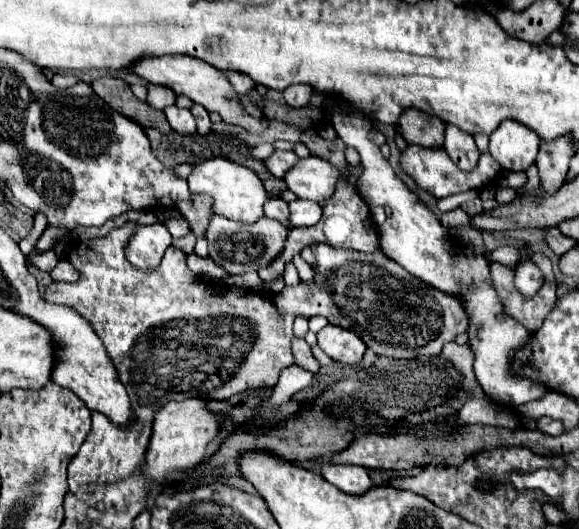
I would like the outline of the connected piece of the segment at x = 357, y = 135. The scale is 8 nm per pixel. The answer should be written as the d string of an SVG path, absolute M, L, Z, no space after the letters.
M334 104L332 126L338 132L338 138L344 144L354 146L362 156L364 172L356 180L360 196L370 206L388 206L392 210L392 214L378 230L382 252L394 262L398 262L402 268L406 268L412 276L424 280L426 284L444 294L462 300L462 306L468 314L466 334L468 334L468 346L474 352L474 374L480 386L484 388L486 396L494 402L502 402L502 406L520 406L524 402L542 398L548 392L546 386L534 384L534 380L526 380L524 376L518 376L512 370L514 354L518 352L518 348L526 344L530 332L504 310L504 304L498 298L498 292L490 278L486 256L454 246L450 232L442 228L436 214L430 208L426 208L418 200L418 196L414 196L402 184L402 180L396 178L388 160L382 158L380 148L372 144L372 140L368 138L372 130L370 120L366 120L364 116L348 116L344 104Z

